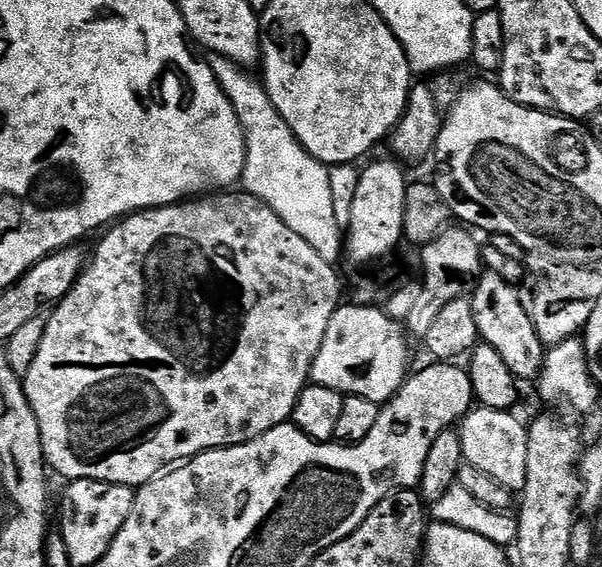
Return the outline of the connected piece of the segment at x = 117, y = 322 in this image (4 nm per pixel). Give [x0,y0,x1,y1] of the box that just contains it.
[23,192,341,488]

